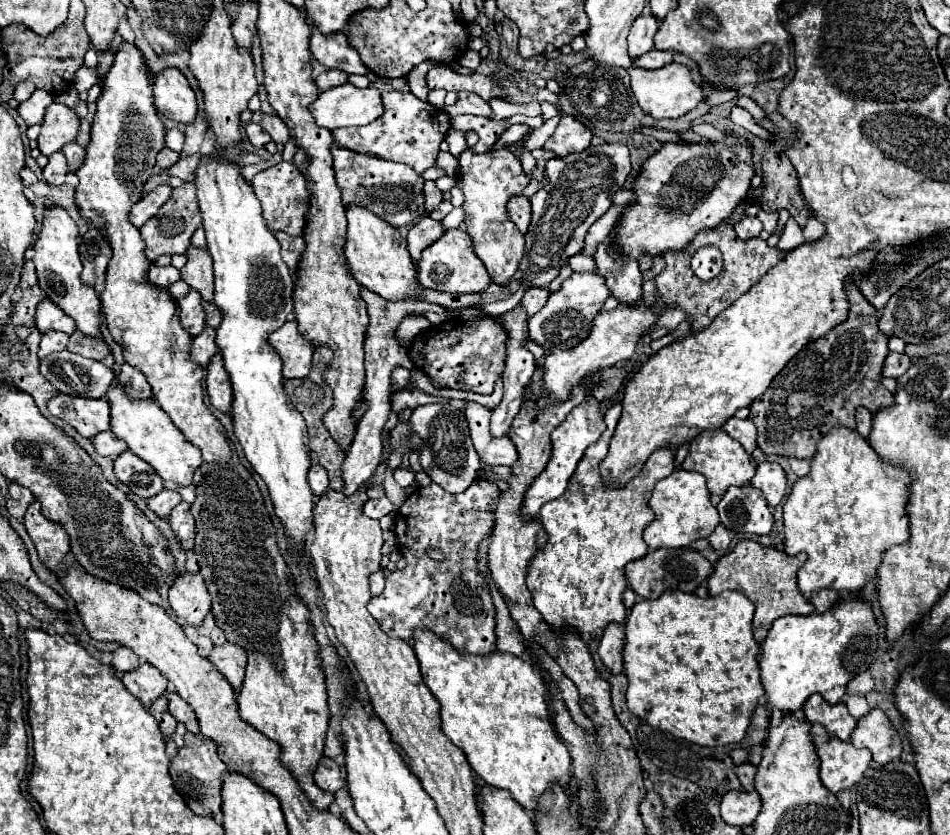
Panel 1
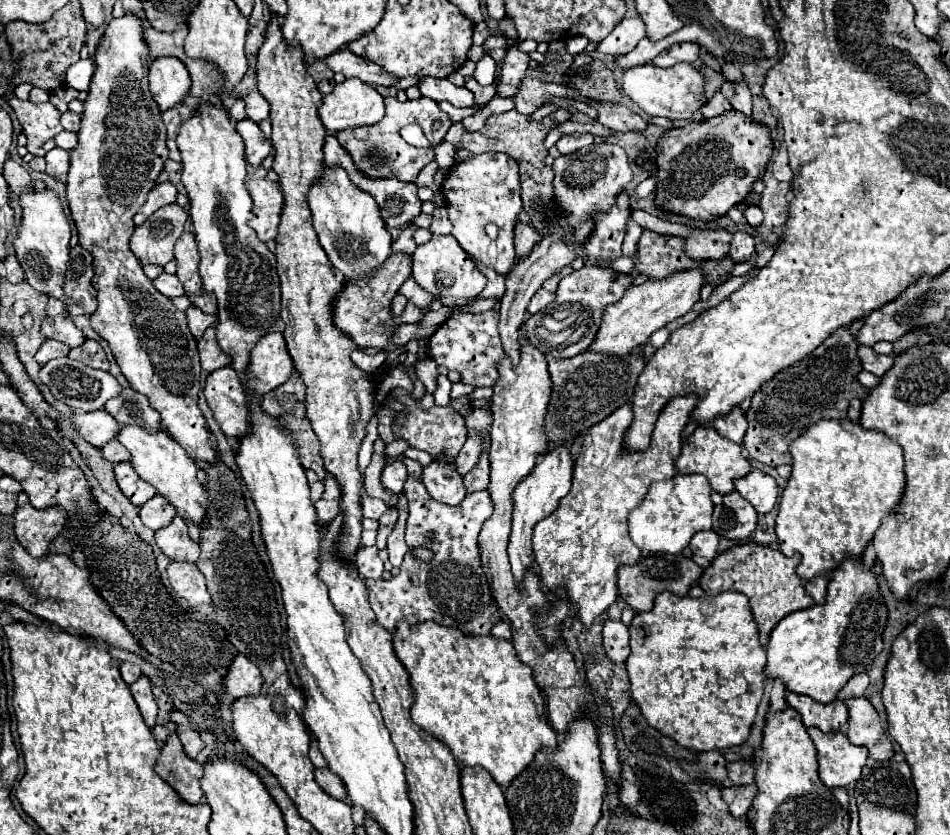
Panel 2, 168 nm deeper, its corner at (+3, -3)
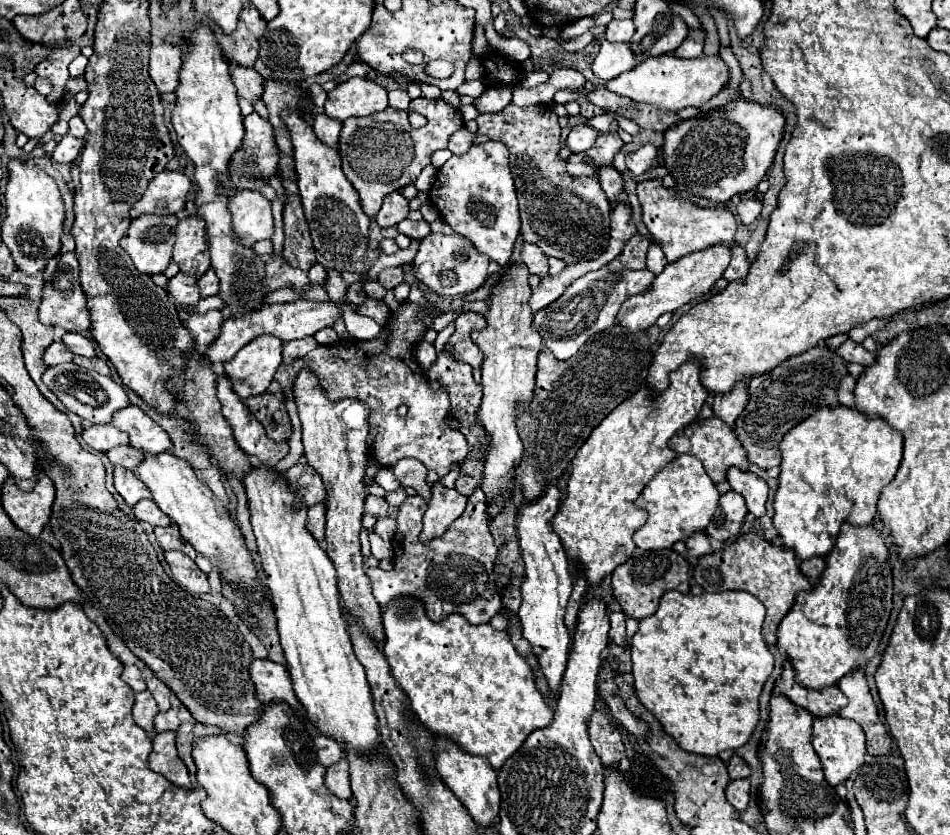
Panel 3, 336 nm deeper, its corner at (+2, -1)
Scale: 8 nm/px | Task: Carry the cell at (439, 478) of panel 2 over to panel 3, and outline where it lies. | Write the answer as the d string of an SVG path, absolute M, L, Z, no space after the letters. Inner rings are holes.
M441 482L431 486L431 494L433 496L423 518L423 532L419 534L419 540L425 544L439 538L447 526L463 514L467 502L463 494L459 494L455 488L445 488Z

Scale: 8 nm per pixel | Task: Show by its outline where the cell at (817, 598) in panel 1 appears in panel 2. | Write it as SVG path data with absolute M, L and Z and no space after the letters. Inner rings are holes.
M814 576L814 580L808 580L804 584L804 588L814 598L816 604L824 604L824 600L826 600L826 584L828 584L826 576Z

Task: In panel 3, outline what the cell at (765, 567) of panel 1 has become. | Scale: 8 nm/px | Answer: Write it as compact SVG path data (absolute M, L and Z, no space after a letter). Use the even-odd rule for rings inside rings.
M741 534L735 542L727 542L719 552L711 552L699 558L699 564L693 568L695 582L705 592L723 592L723 590L745 590L757 596L767 608L763 622L763 638L769 646L777 642L775 630L781 618L789 612L795 602L795 596L805 590L811 592L813 586L801 574L793 550L775 546L757 534Z

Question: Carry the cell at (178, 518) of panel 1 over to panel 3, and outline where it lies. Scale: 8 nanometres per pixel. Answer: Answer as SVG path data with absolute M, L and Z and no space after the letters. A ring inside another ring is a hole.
M175 524L159 526L159 528L155 528L155 536L157 536L159 546L161 546L165 552L167 552L167 550L179 550L179 552L183 552L183 554L187 554L189 558L195 560L197 552L195 552L195 548L193 548L189 542L185 542L185 540L181 538L179 526L175 526Z

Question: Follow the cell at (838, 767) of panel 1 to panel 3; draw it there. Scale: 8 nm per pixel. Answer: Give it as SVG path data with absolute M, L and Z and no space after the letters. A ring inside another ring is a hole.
M839 714L827 716L827 718L817 718L813 722L813 748L823 764L823 774L825 780L831 786L837 786L845 782L851 772L855 772L865 758L865 734L857 722L851 722L847 718L841 718Z

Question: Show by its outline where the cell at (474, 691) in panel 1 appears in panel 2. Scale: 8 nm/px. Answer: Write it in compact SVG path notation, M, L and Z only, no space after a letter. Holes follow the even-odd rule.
M402 620L392 634L392 646L396 658L410 676L416 698L412 706L412 720L444 742L462 766L482 766L500 786L506 788L510 780L514 780L532 762L534 754L542 746L556 748L556 732L546 720L540 688L532 678L532 670L516 656L510 640L494 638L492 634L466 636L458 628L440 626L436 622L406 624Z

